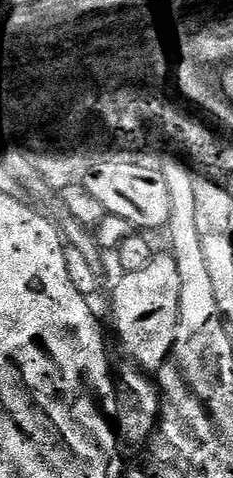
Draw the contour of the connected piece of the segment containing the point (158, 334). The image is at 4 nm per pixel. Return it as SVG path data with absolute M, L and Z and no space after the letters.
M157 254L145 266L145 270L123 272L111 292L111 324L119 339L119 348L128 356L130 363L148 374L158 373L159 367L171 357L173 342L179 321L179 299L181 298L181 274L177 274L177 262L170 254Z

